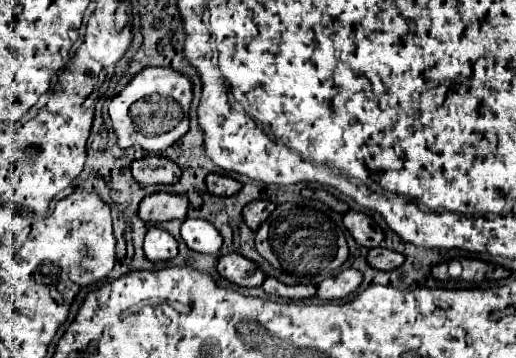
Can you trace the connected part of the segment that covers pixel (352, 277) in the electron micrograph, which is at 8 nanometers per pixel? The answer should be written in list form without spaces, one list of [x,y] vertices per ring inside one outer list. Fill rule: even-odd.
[[[352,269],[352,271],[340,271],[334,277],[324,279],[318,285],[318,297],[320,299],[342,299],[346,295],[350,295],[352,291],[358,289],[358,285],[362,283],[362,273]]]

